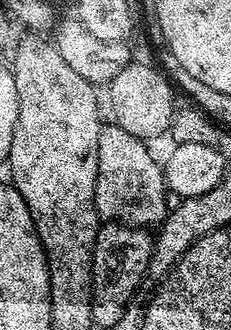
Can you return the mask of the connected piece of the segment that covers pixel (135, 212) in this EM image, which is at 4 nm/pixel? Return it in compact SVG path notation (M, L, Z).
M115 122L103 125L98 134L98 178L94 186L94 206L96 215L104 222L127 224L134 228L151 229L151 224L160 226L170 211L169 197L166 195L163 167L152 157L147 143L134 134L126 134L126 130L119 128Z

